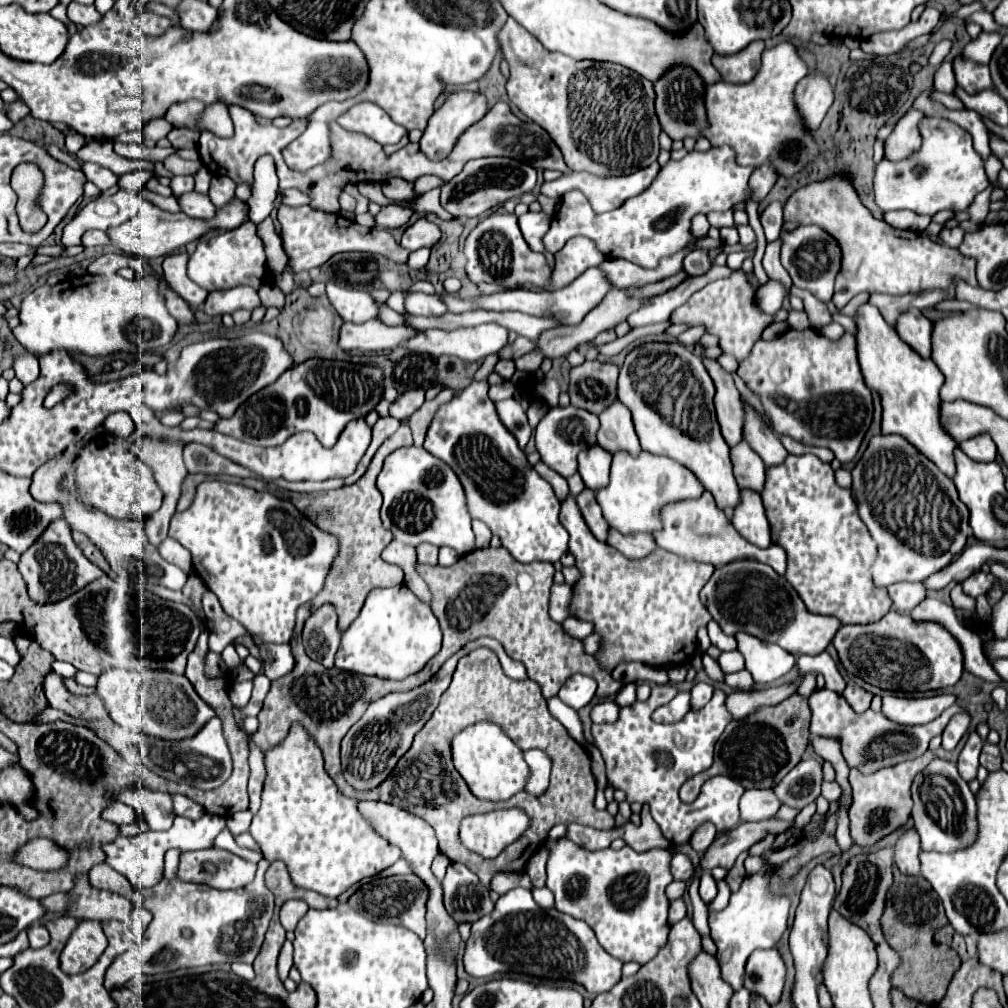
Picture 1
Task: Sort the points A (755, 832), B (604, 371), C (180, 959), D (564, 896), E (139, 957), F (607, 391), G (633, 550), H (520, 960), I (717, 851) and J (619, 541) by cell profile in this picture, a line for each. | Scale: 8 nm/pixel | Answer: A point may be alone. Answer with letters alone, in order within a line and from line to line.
A I
B F
C E
D
G J
H

